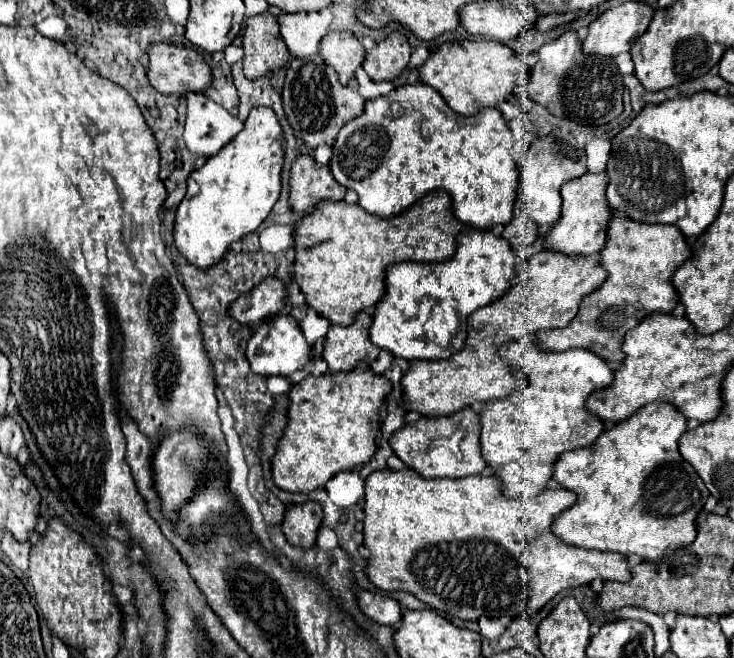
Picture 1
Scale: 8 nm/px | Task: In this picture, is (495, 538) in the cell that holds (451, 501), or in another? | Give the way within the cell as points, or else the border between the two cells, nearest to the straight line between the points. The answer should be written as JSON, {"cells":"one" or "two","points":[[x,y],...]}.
{"cells":"one","points":[[468,503],[473,518],[484,534]]}

